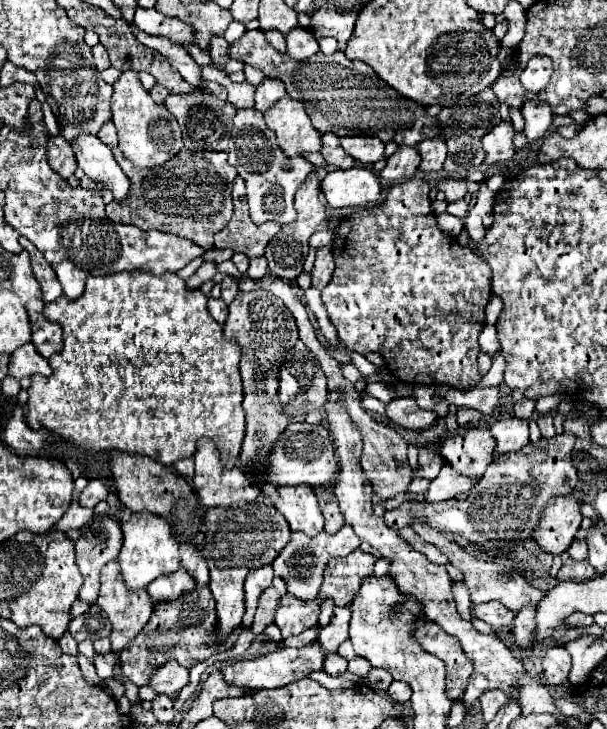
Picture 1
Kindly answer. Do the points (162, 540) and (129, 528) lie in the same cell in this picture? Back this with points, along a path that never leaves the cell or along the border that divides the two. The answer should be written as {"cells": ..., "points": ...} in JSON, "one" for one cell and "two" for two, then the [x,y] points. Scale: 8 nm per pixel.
{"cells":"one","points":[[147,534]]}

